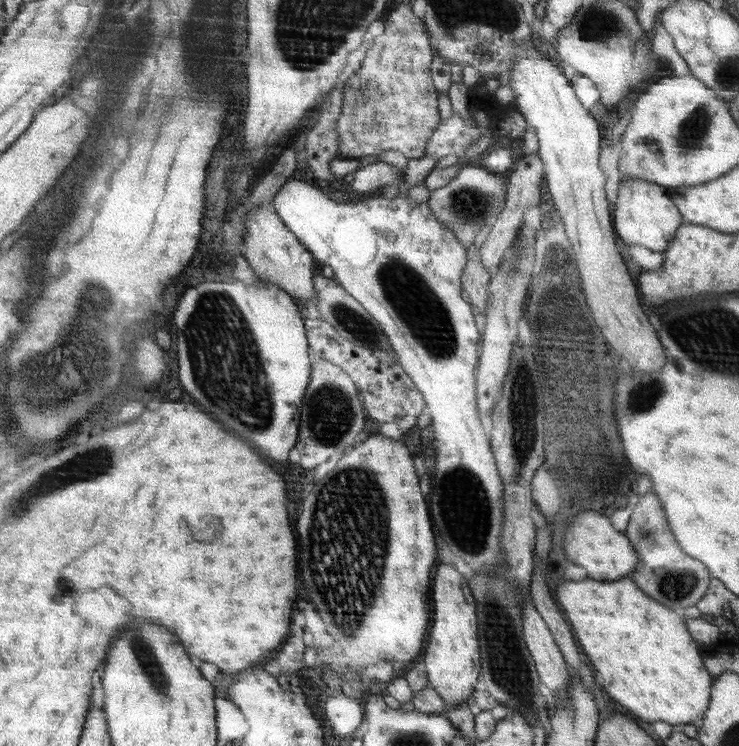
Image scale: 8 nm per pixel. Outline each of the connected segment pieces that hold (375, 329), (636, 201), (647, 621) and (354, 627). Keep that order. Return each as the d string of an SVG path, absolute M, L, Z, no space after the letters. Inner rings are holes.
M321 272L315 274L313 284L315 284L315 290L317 290L317 308L319 308L323 320L331 322L345 338L357 342L359 346L375 348L375 350L383 348L383 350L395 352L393 346L391 346L389 336L387 336L385 330L381 328L381 322L379 322L379 320L377 320L377 318L375 318L375 316L373 316L373 314L371 314L357 298L355 298L355 296L351 296L349 290L347 290L343 284L339 284L335 278L323 276Z
M631 178L619 182L613 216L615 216L613 218L615 234L619 240L623 240L625 246L635 244L651 252L663 252L671 242L675 230L683 224L683 216L679 214L679 208L671 200L667 188L643 180L631 180Z
M589 576L581 582L565 580L555 588L555 600L565 612L583 654L589 656L593 670L599 674L603 690L613 700L647 724L657 720L675 728L699 724L711 700L713 676L703 666L701 646L689 636L685 618L645 596L627 576L615 582L595 582Z
M375 434L375 436L369 436L369 438L363 438L361 444L355 444L337 464L337 468L325 476L317 486L315 490L305 498L303 502L303 514L299 516L297 520L297 532L299 532L299 540L301 540L301 574L303 574L303 580L305 580L305 588L309 590L309 598L311 602L317 606L321 618L325 620L327 624L327 630L335 636L335 640L345 648L345 654L353 658L351 666L353 668L363 668L363 672L381 662L381 660L387 660L387 662L393 662L397 672L399 670L405 670L413 658L419 654L419 650L423 648L423 636L427 634L427 626L429 626L429 586L433 586L433 624L429 628L429 640L425 640L425 654L423 654L423 670L429 678L429 686L435 688L439 692L439 696L443 696L447 708L455 708L463 702L467 702L467 698L475 692L475 688L481 686L479 682L479 674L481 674L481 652L479 652L479 636L477 636L477 616L475 616L475 600L473 600L473 594L469 590L469 580L453 566L453 564L439 564L437 566L437 572L433 576L433 584L431 584L431 568L435 564L435 542L433 542L433 524L431 524L431 518L429 516L431 508L427 508L427 502L425 498L419 494L419 480L417 480L417 474L415 474L415 468L413 468L413 458L411 454L407 452L405 444L399 442L399 440L393 440L385 434Z

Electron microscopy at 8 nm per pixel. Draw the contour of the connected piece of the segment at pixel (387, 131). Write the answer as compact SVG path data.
M397 2L387 20L387 32L369 48L363 70L347 82L343 116L337 122L341 158L381 156L389 150L403 152L409 160L423 158L429 138L441 124L439 94L431 78L433 50L429 48L421 18L411 14L411 6Z

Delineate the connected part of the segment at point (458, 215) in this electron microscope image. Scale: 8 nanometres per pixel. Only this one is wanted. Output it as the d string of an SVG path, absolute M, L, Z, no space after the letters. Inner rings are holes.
M523 138L509 144L509 154L513 158L513 166L505 174L493 174L493 172L487 172L487 168L477 168L477 166L463 164L461 170L455 174L455 178L449 184L445 184L445 186L441 186L441 188L437 188L429 194L429 200L425 204L429 206L433 216L457 236L461 246L471 248L473 244L477 244L479 238L483 238L487 234L487 230L489 230L487 228L487 218L493 216L493 210L499 206L501 198L505 196L505 186L503 184L507 184L507 178L517 168L519 158L523 156L521 146L519 146L521 140Z

